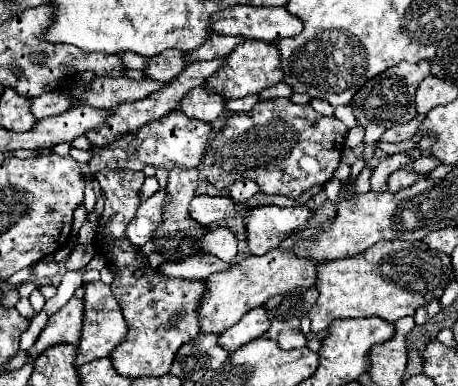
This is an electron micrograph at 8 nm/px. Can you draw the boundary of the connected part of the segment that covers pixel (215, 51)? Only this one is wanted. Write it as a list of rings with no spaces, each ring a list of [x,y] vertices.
[[[210,35],[198,49],[194,49],[188,55],[188,61],[202,61],[202,59],[216,59],[216,57],[226,57],[234,51],[236,45],[246,41],[244,37],[230,37],[230,35]]]

